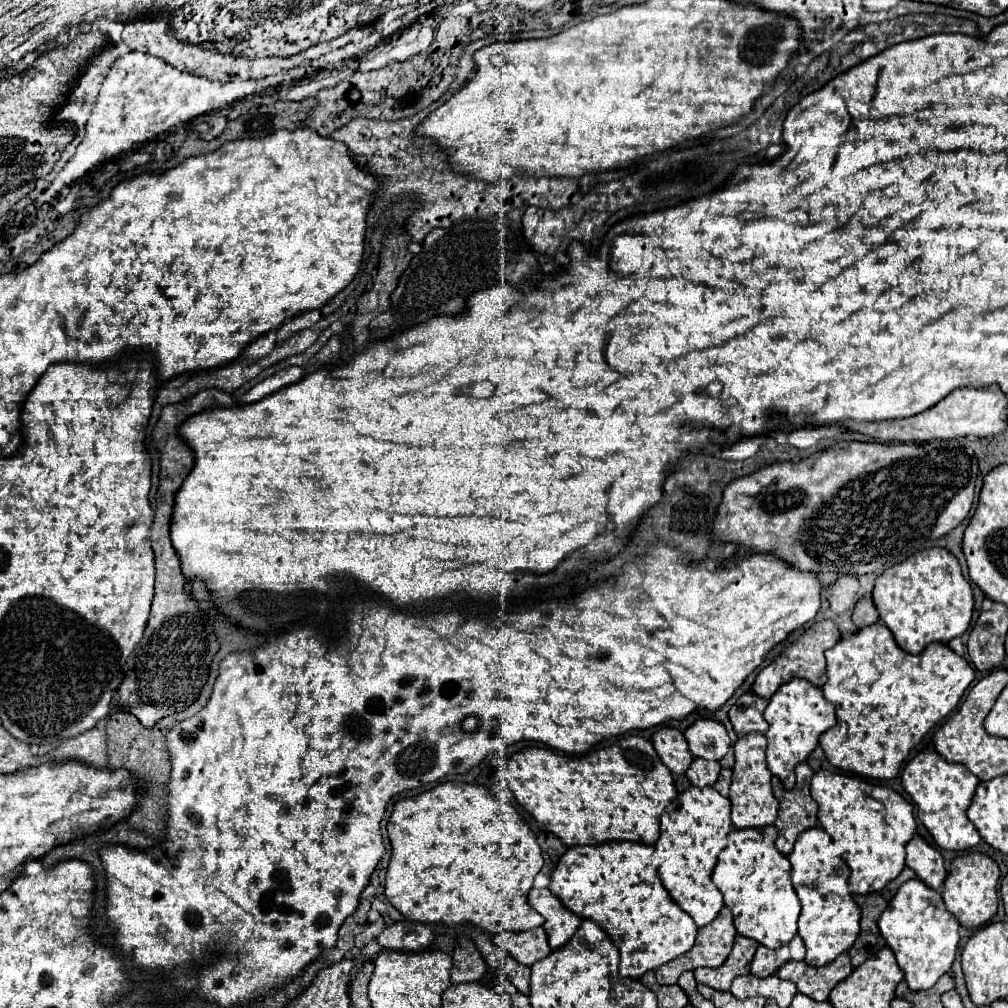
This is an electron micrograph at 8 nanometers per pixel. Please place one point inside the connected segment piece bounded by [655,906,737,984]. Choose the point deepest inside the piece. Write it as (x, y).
(714, 942)

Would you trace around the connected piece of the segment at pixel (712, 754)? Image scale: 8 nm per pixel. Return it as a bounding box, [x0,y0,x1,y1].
[685,716,731,760]

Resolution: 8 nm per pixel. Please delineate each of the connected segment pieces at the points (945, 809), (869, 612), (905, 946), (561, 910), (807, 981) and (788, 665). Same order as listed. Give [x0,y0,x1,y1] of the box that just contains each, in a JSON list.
[[901,750,981,850],[853,596,879,628],[879,878,959,990],[529,888,581,950],[777,952,853,1000],[753,620,841,698]]

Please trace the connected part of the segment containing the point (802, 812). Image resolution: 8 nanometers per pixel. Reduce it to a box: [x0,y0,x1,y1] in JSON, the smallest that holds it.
[773,764,817,854]

